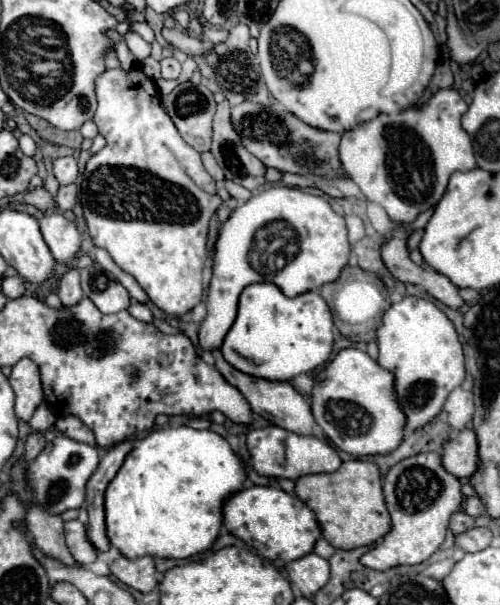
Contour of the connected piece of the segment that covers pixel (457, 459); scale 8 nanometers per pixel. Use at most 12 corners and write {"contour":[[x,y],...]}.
{"contour":[[463,429],[443,443],[443,467],[455,477],[477,469],[477,441]]}

